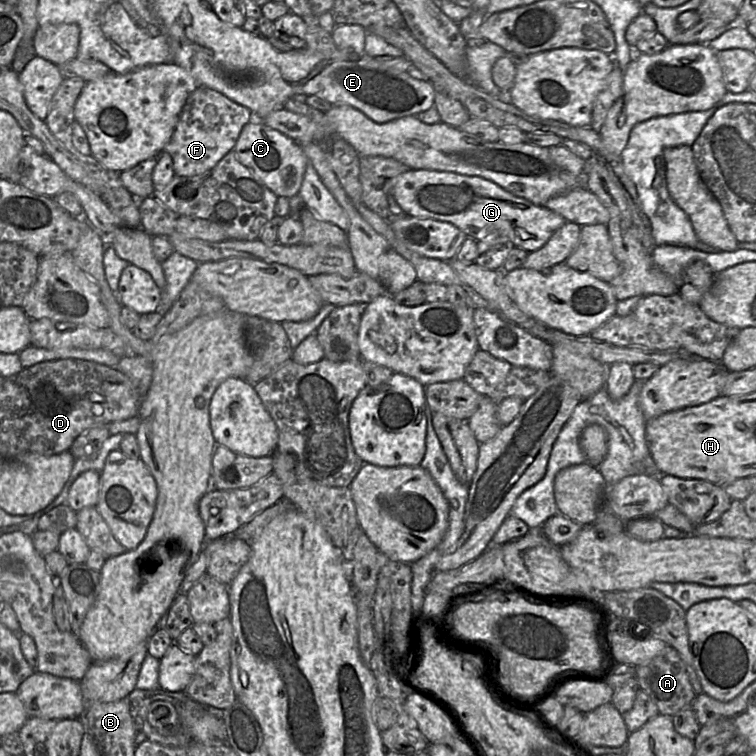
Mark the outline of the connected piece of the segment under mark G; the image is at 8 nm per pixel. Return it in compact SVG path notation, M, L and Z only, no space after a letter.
M409 169L398 177L391 194L406 215L452 223L468 237L478 241L486 237L501 237L528 253L543 247L555 231L566 222L560 214L516 196L490 180L480 176L467 176L449 171Z

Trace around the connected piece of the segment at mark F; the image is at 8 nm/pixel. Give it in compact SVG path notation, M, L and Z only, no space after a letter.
M198 86L187 98L174 133L165 145L173 160L174 174L193 177L212 169L228 152L233 151L244 125L253 113L224 94L206 86Z

